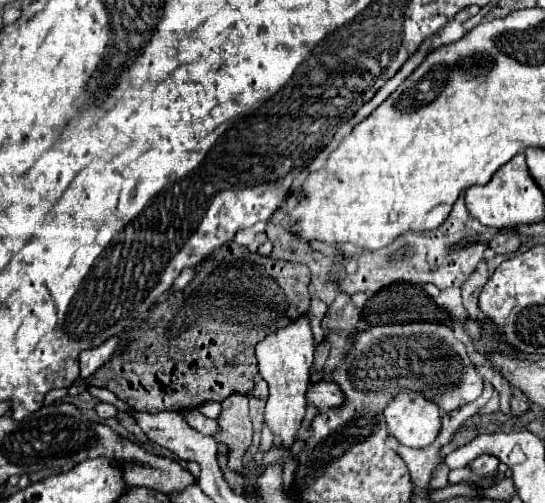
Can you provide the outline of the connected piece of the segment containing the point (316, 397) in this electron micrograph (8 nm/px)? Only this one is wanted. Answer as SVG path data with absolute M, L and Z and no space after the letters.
M320 380L316 384L310 384L306 390L308 404L316 406L318 410L328 410L332 406L342 404L342 392L338 390L338 384L330 380Z

